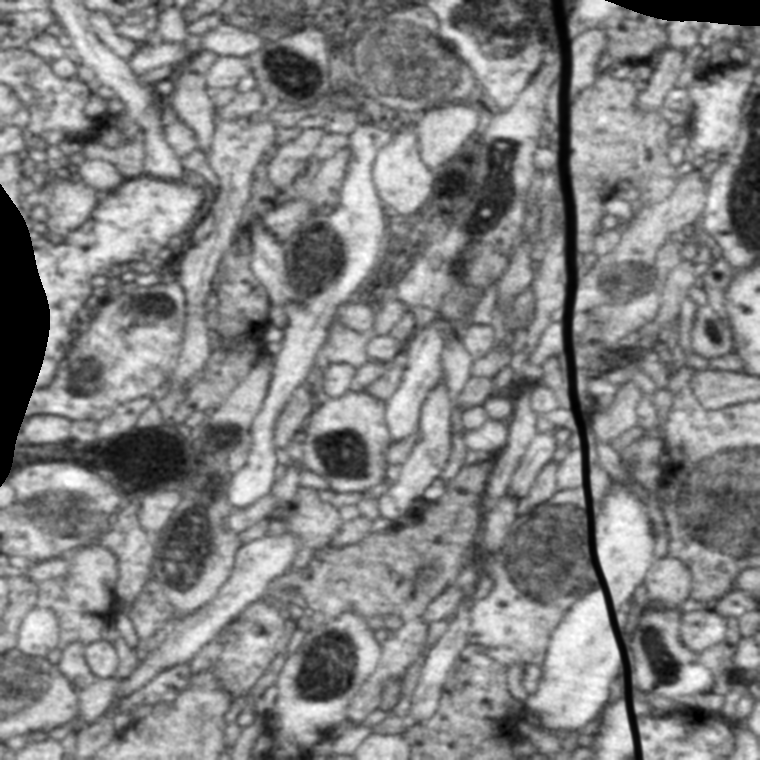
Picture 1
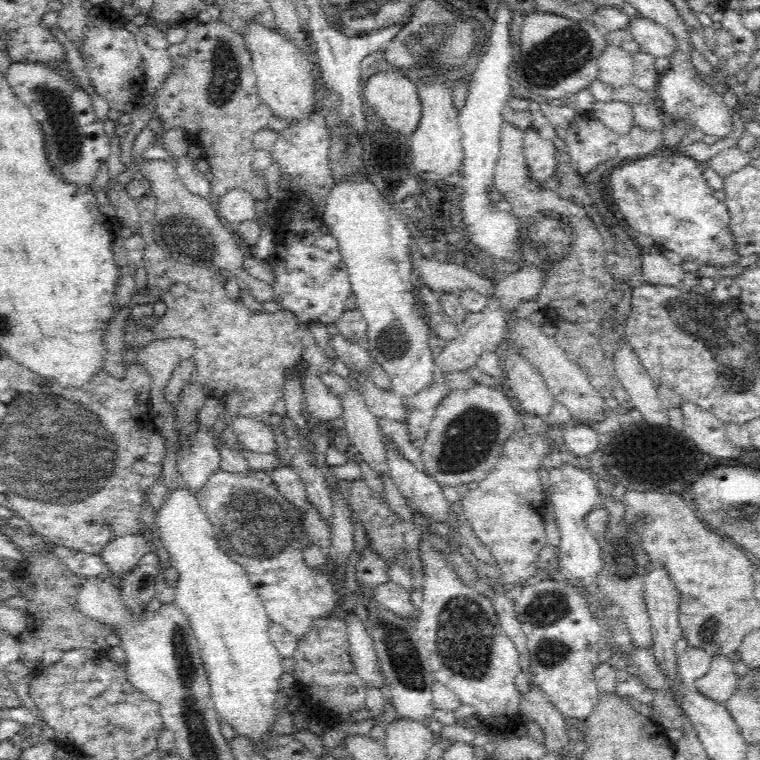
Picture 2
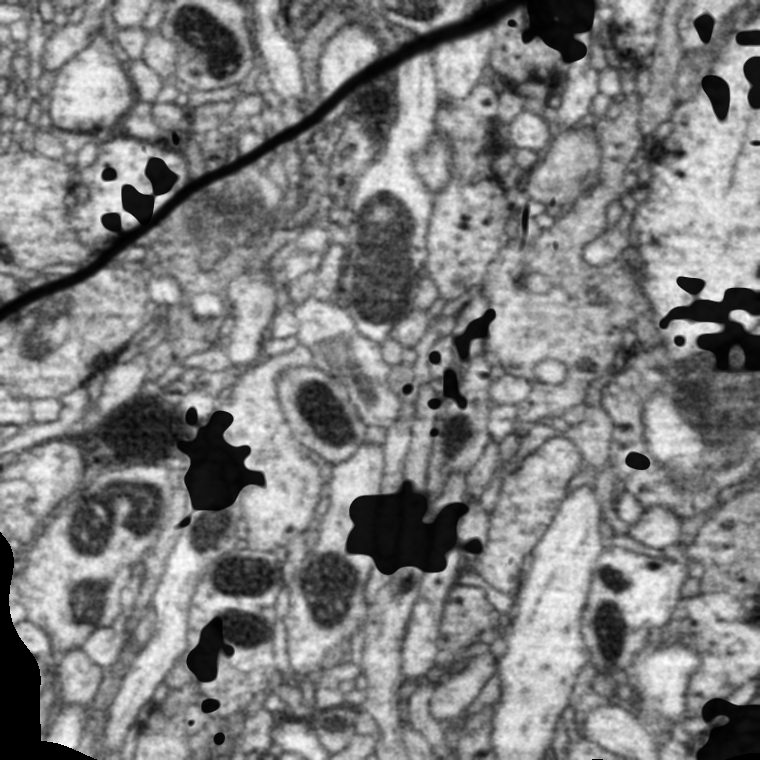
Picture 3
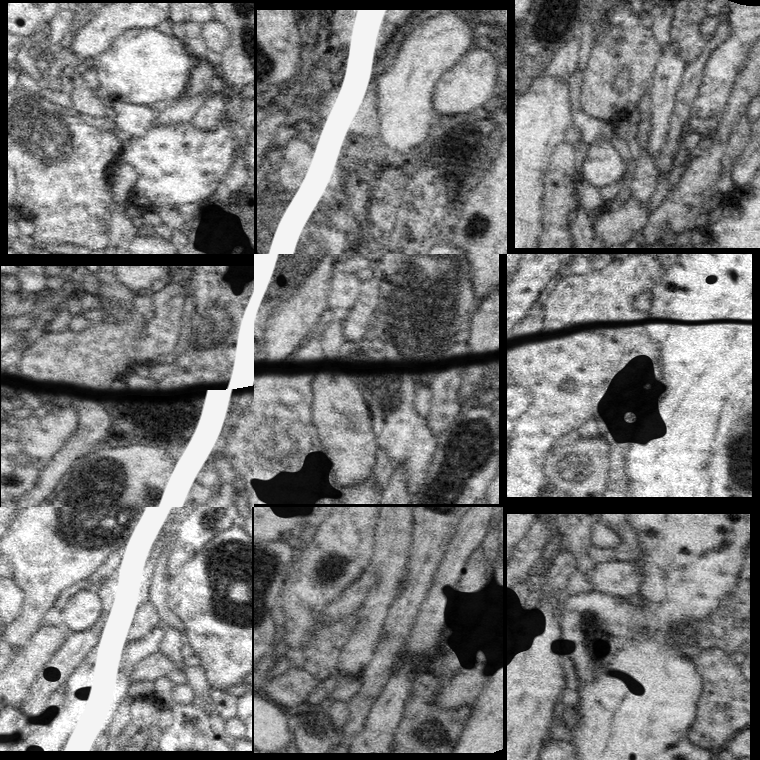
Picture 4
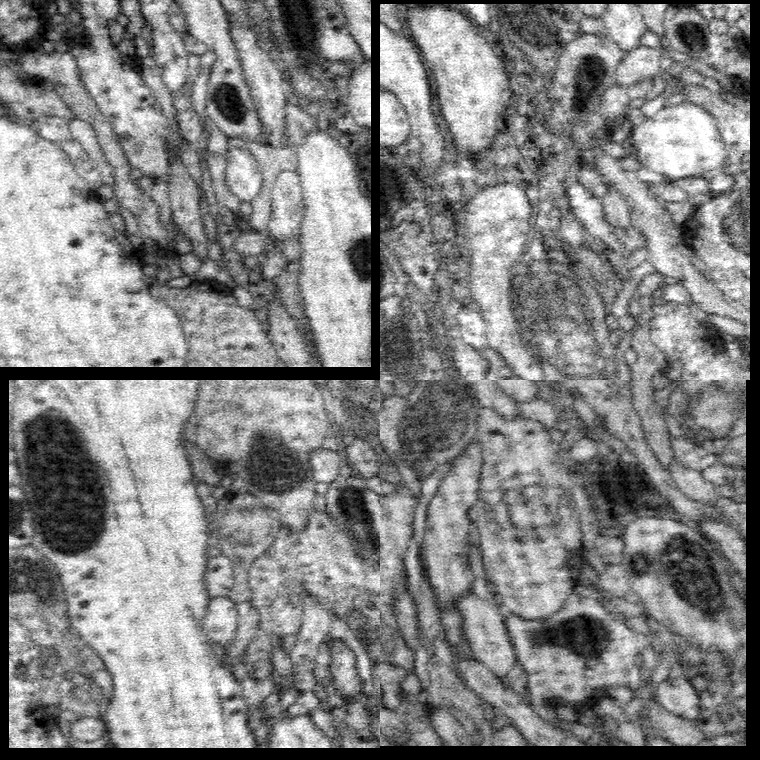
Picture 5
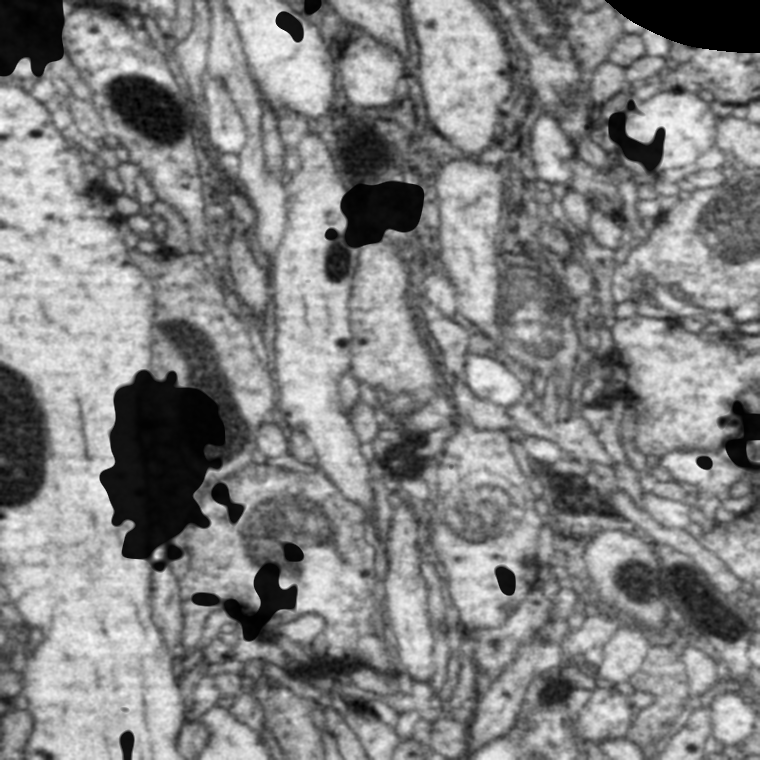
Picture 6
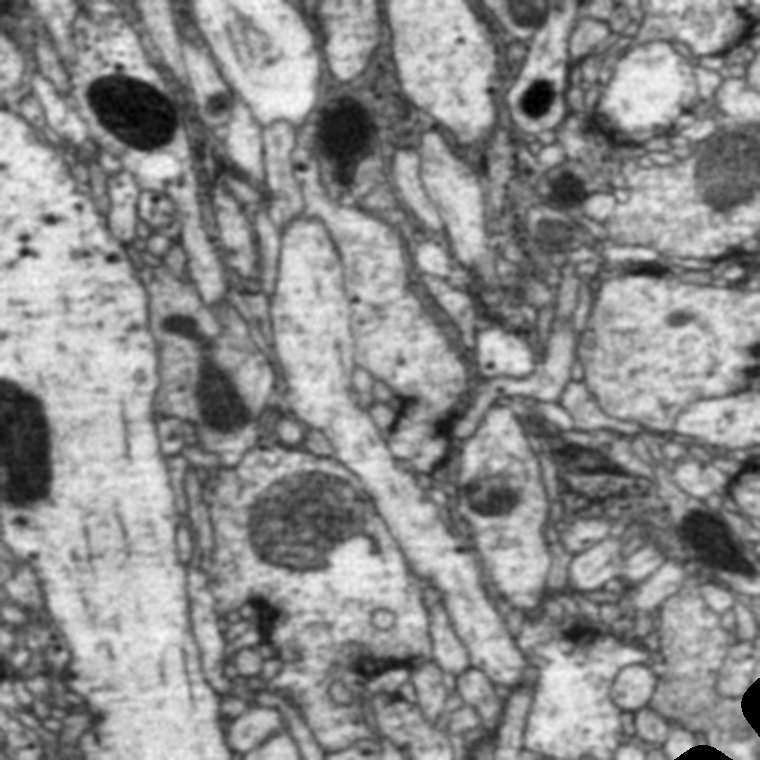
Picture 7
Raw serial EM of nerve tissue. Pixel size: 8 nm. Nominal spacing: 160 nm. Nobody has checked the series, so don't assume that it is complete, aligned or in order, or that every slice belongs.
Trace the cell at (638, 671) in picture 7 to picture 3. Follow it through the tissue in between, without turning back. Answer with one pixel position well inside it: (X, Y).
(102, 648)

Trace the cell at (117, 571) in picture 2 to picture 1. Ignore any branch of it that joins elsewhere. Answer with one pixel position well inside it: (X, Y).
(668, 582)

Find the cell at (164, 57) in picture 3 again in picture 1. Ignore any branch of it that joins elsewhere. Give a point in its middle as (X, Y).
(226, 72)

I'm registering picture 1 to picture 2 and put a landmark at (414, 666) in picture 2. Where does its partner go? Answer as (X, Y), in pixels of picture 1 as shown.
(387, 686)

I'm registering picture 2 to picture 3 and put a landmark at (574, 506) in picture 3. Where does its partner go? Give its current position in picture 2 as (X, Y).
(210, 550)

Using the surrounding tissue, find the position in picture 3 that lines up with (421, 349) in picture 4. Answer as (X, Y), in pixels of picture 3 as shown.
(390, 300)

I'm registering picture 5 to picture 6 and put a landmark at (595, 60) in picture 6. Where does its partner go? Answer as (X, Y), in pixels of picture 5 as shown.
(595, 72)

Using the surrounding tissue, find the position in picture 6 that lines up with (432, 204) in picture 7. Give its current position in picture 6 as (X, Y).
(435, 228)

